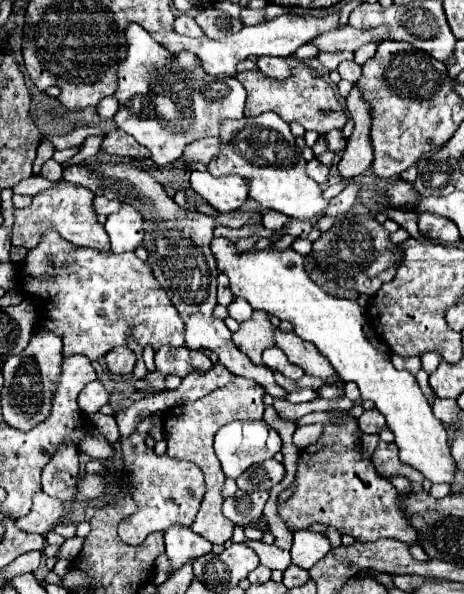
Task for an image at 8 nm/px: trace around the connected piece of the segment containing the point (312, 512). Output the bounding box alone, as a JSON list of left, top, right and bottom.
[278,419,418,545]

